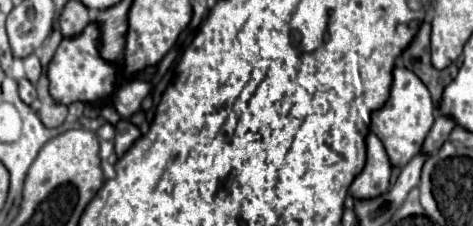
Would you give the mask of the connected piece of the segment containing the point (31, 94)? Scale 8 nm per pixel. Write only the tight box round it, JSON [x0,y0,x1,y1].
[18,78,36,106]

